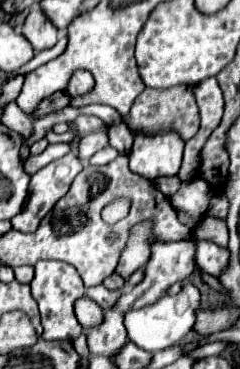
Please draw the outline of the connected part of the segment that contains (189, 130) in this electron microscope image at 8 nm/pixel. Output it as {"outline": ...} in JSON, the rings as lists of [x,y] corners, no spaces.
{"outline":[[[171,87],[171,89],[145,89],[129,111],[129,119],[123,119],[131,131],[157,135],[175,131],[183,141],[191,139],[199,129],[199,111],[191,87]]]}

